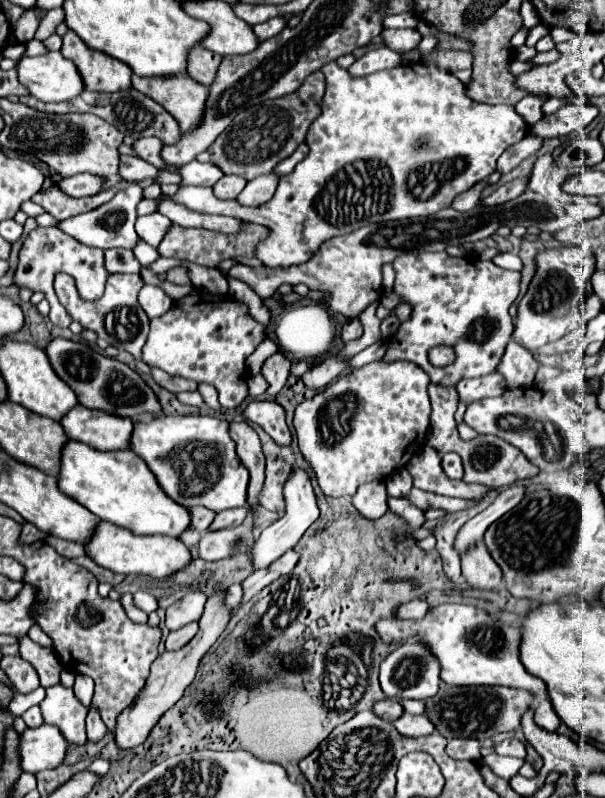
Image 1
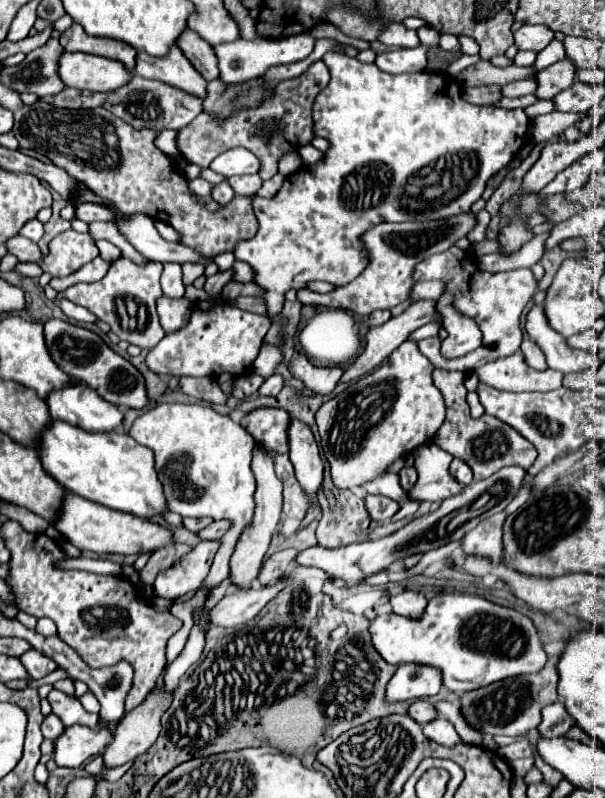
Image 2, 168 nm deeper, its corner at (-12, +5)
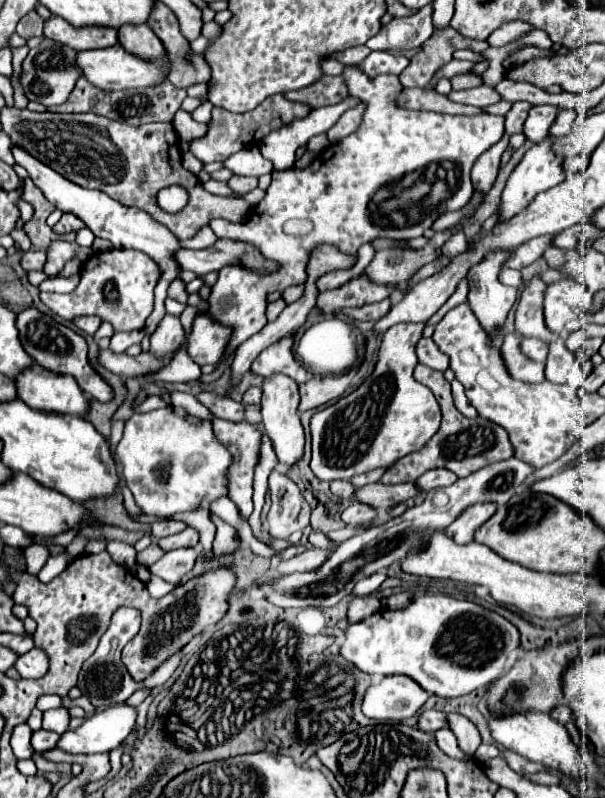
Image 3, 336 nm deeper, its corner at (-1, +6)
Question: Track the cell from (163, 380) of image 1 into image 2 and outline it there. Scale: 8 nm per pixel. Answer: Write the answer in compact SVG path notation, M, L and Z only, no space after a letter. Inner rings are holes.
M185 377L185 379L179 379L179 389L201 401L227 403L227 397L217 385L215 377Z

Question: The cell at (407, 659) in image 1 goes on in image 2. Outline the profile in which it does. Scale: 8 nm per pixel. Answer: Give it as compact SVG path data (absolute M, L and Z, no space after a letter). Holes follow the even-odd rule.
M401 663L387 683L387 701L413 701L433 697L441 689L441 671L433 671L433 667L421 667L419 663Z

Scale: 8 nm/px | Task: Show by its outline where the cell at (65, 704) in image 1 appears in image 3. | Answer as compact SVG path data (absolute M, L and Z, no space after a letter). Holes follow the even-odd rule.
M56 708L56 710L44 712L42 728L52 730L52 732L56 732L56 734L64 734L64 732L68 730L68 722L70 722L68 710L66 710L66 708Z

